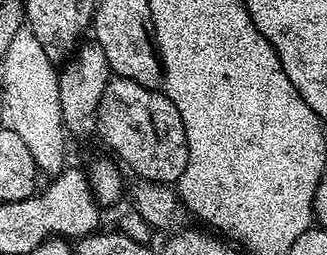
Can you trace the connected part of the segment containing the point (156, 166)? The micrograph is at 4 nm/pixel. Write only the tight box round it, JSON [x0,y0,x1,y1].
[96,77,189,184]

